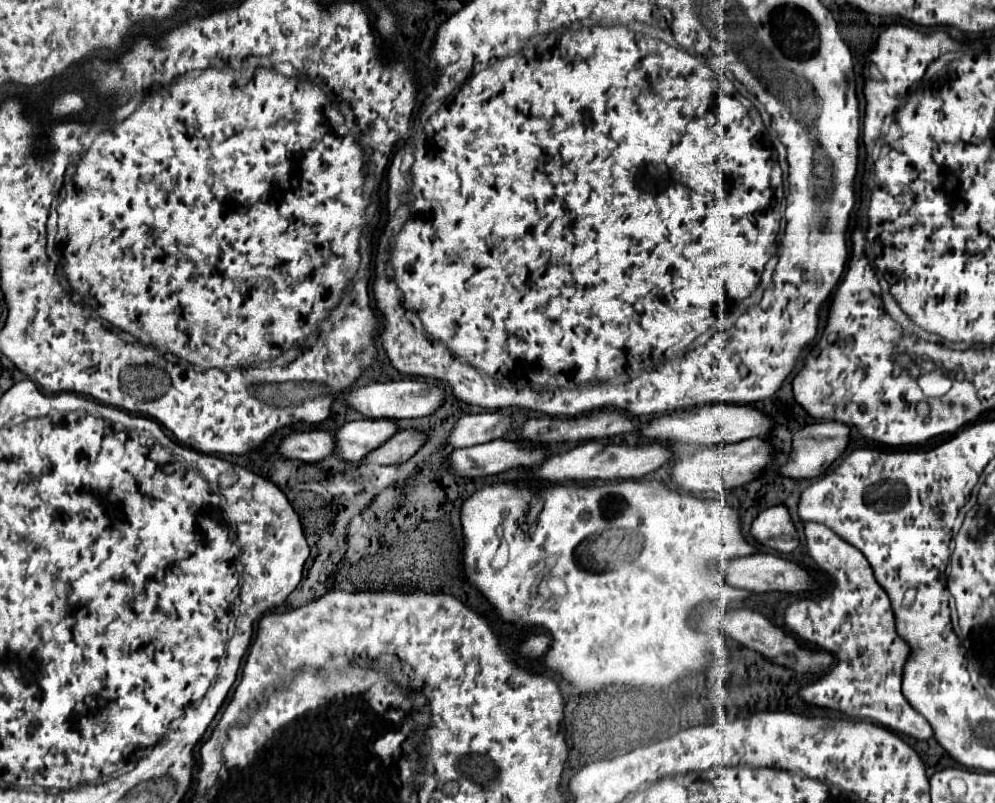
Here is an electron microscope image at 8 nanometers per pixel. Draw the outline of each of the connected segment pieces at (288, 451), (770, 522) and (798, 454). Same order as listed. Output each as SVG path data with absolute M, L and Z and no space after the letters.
M326 431L292 433L280 443L280 453L290 459L316 463L336 453L336 441L334 435Z
M778 505L762 511L752 523L752 537L756 539L758 545L770 547L782 553L792 553L800 545L798 531L792 523L792 517L786 505Z
M822 421L822 423L812 423L798 431L792 441L792 455L790 461L780 469L784 477L792 479L816 479L828 471L828 467L846 451L850 443L850 427L840 425L838 421Z

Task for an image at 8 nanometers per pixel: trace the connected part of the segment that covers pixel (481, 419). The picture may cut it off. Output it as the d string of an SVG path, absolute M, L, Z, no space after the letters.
M504 413L464 415L456 421L448 435L452 447L472 447L504 437L512 429L512 417Z

